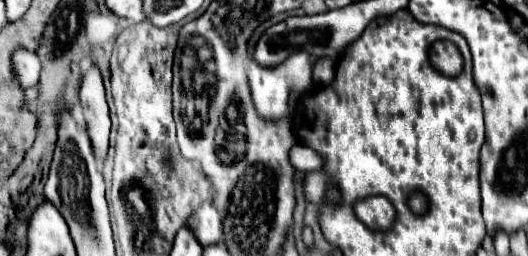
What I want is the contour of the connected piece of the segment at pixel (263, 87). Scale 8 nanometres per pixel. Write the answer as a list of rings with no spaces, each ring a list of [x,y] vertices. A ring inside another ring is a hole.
[[[305,51],[289,55],[283,65],[277,65],[275,69],[261,67],[253,61],[247,63],[247,77],[249,77],[249,87],[251,87],[251,97],[255,103],[257,113],[267,120],[277,120],[284,117],[290,117],[288,99],[289,92],[293,87],[312,88],[312,60]]]

